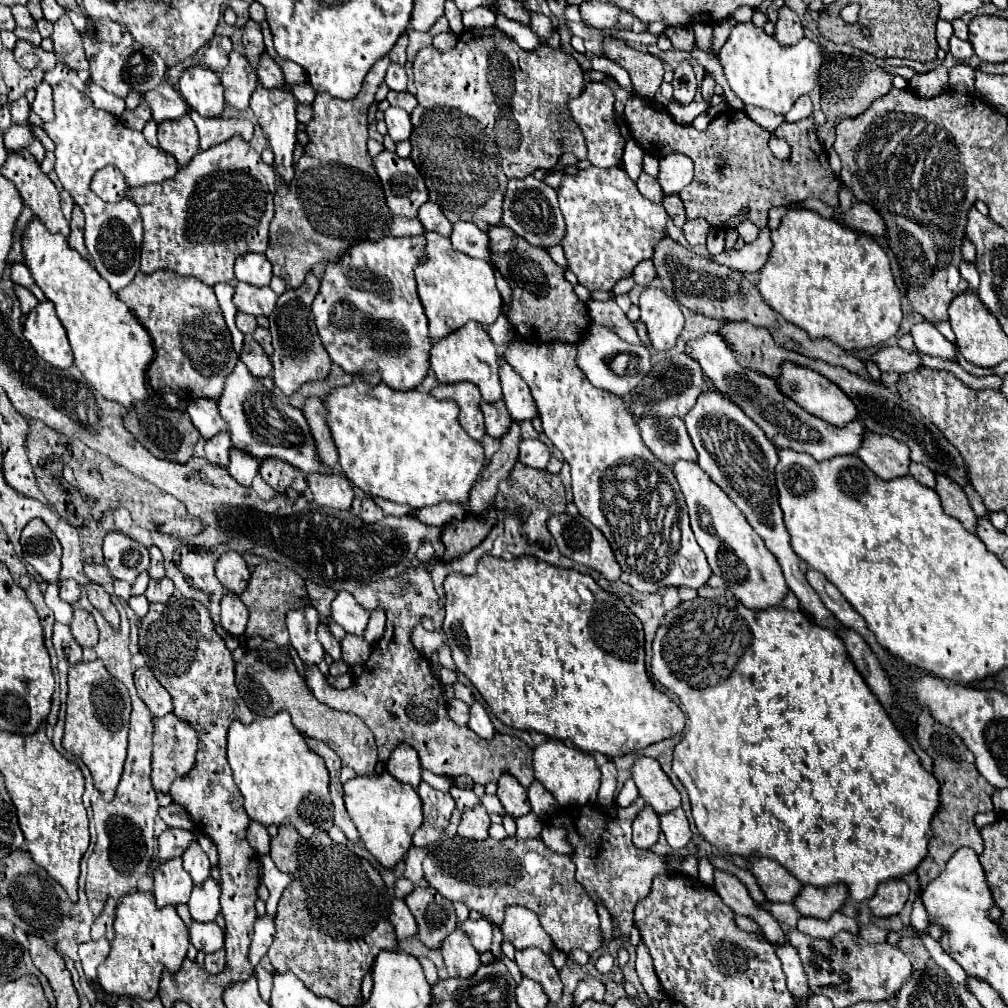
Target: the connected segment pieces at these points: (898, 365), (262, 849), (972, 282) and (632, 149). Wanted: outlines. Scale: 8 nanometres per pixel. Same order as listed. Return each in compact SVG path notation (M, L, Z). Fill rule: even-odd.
M889 346L889 348L881 348L877 354L873 354L873 362L877 362L881 372L897 372L897 374L905 374L905 372L917 372L917 368L925 368L921 354L917 350L913 352L905 352L899 346Z
M251 822L249 828L247 828L247 840L249 840L249 844L255 848L255 852L259 856L269 852L269 834L267 834L267 828L263 824Z
M962 261L959 270L961 276L967 280L969 288L976 291L980 283L980 276L976 265L974 263Z
M629 138L625 142L625 150L623 150L623 164L625 164L625 172L629 174L631 180L637 180L641 174L643 156L645 156L645 152L639 146L635 146L633 138Z

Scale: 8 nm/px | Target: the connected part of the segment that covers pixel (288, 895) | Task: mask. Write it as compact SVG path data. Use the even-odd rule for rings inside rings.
M281 824L279 826L279 834L271 840L271 858L275 862L275 866L281 870L281 872L291 872L295 876L295 880L291 882L289 888L283 890L283 896L279 900L279 908L277 908L277 916L275 916L275 926L277 926L277 934L275 934L275 940L267 952L267 956L271 958L271 964L277 972L291 972L295 974L313 994L317 996L327 996L331 1000L335 1000L337 1004L341 1006L359 1006L361 1004L361 982L363 982L363 976L369 972L373 960L377 958L377 954L381 950L395 950L397 948L397 936L395 936L395 928L393 924L389 922L389 894L387 894L387 888L379 876L379 872L363 858L357 858L353 852L347 850L347 846L343 844L335 844L327 832L323 830L317 830L311 838L301 838L299 832L291 826L291 824Z

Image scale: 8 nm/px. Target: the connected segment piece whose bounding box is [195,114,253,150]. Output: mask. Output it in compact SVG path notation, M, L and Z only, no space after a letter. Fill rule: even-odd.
M197 114L195 126L199 130L201 150L217 146L235 134L241 134L245 140L251 140L253 136L253 124L247 118L217 118L217 120L199 120L199 118L201 116Z

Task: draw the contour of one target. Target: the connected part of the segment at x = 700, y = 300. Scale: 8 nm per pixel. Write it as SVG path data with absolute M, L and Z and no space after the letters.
M669 236L663 238L661 244L657 244L655 254L653 254L651 260L655 264L655 272L657 272L657 278L663 284L665 294L669 294L681 306L687 306L689 310L699 312L699 314L703 314L707 318L723 318L723 320L733 320L733 322L735 320L751 322L751 324L755 324L759 328L769 330L773 334L775 342L785 346L785 348L789 348L789 350L801 352L801 354L817 358L817 360L825 360L827 364L833 364L833 366L849 368L849 372L853 372L857 376L865 376L865 380L873 380L869 376L867 368L865 368L865 362L861 362L857 356L853 356L847 350L839 348L837 344L829 342L829 338L811 340L805 330L789 324L781 314L773 312L761 300L759 290L743 274L731 272L727 266L721 266L721 264L717 264L713 260L707 260L707 258L695 254L689 248L683 248L679 242L671 240Z

